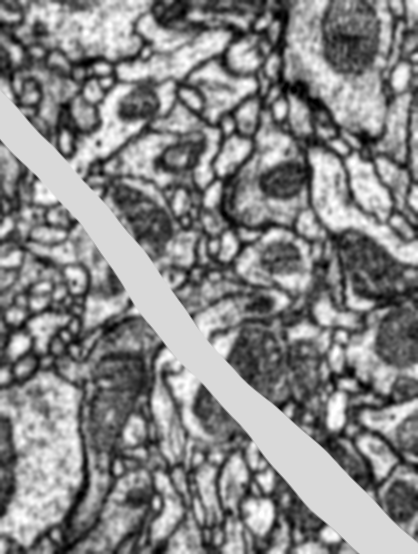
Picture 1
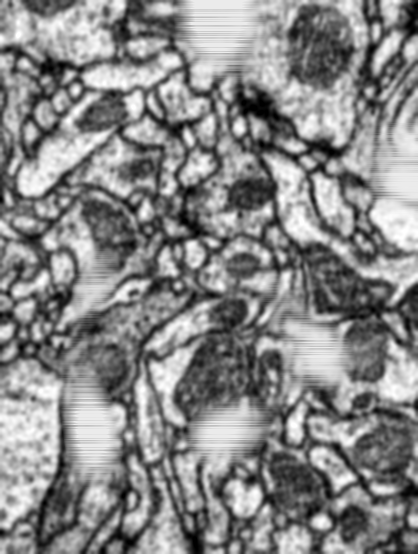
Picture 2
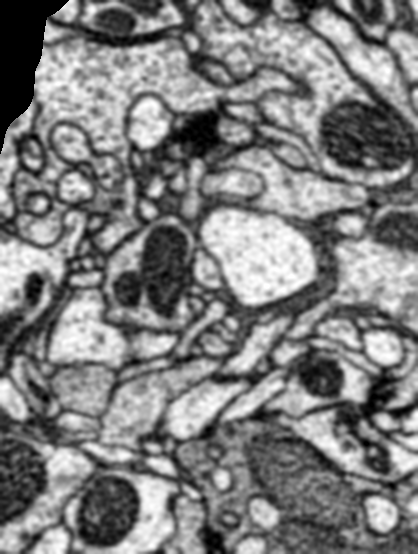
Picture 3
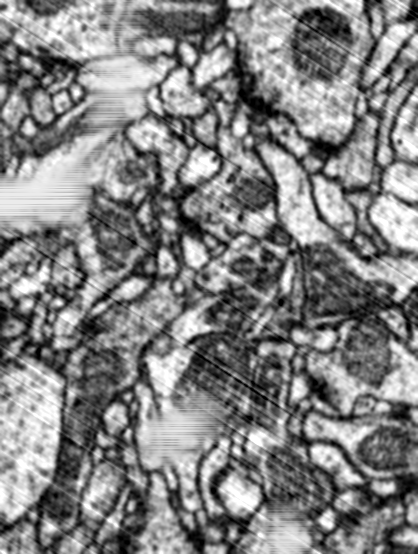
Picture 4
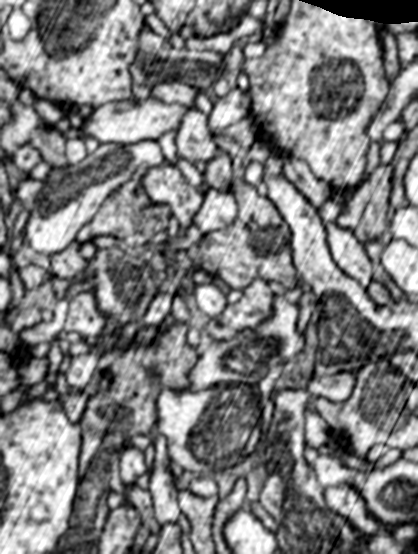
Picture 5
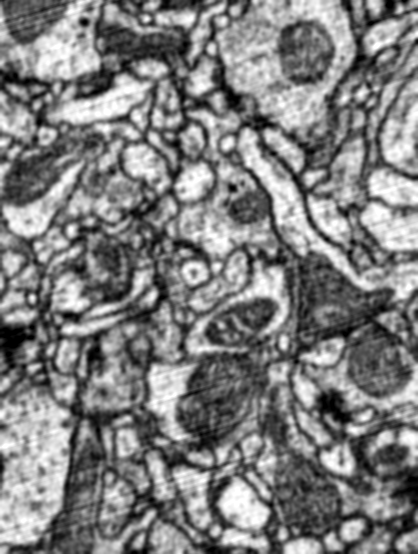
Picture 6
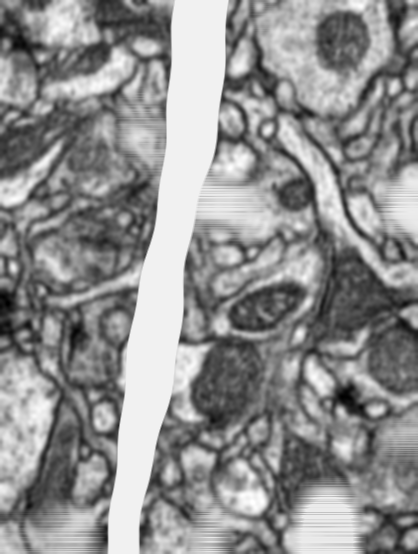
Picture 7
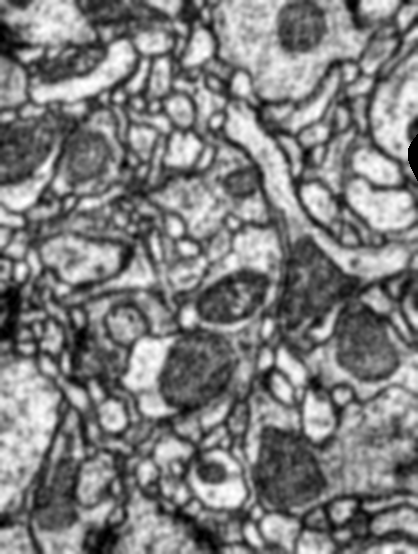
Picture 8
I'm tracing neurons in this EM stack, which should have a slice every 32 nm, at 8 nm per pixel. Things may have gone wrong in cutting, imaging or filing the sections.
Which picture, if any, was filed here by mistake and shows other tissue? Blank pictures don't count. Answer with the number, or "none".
3

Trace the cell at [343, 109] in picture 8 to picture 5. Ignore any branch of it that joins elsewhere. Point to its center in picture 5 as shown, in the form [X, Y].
[389, 150]

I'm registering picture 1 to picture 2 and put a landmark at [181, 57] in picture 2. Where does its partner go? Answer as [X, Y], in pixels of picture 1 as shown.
[222, 39]

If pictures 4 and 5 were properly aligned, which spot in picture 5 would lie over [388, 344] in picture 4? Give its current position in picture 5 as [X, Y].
[402, 390]

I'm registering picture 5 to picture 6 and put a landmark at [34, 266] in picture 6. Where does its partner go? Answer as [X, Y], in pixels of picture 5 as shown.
[53, 283]

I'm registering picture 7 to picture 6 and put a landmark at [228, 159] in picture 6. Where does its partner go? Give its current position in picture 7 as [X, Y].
[270, 145]

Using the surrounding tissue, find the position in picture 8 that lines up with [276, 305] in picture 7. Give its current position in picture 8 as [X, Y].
[239, 296]

